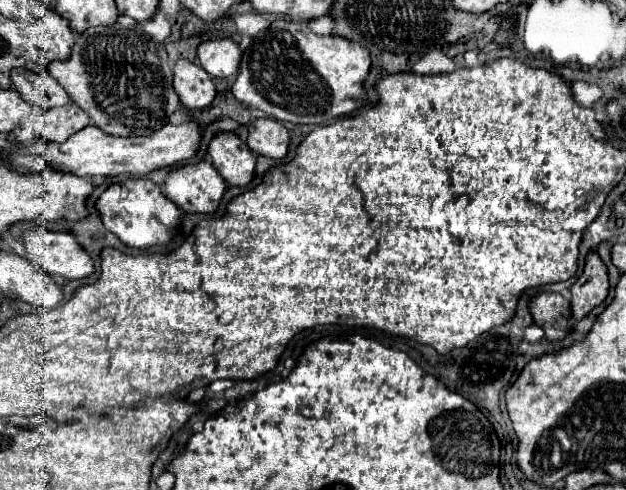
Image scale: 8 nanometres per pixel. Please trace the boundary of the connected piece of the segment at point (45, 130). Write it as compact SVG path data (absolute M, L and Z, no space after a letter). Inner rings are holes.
M67 103L67 107L53 107L39 115L33 125L39 137L55 143L63 143L69 135L91 123L89 115L79 109L75 103Z

